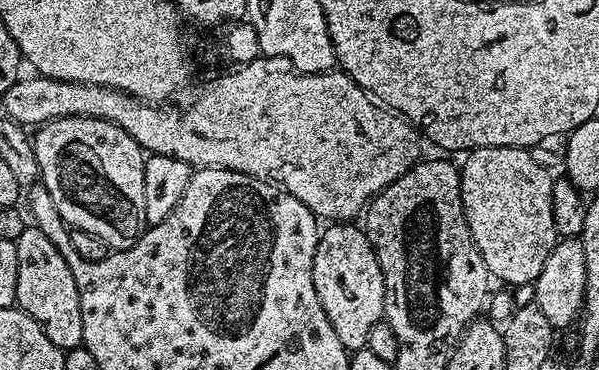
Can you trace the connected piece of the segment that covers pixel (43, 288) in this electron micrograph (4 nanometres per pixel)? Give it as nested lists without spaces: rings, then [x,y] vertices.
[[[26,226],[16,240],[19,250],[19,286],[16,307],[26,312],[31,319],[62,350],[82,347],[83,318],[79,310],[79,290],[71,268],[59,254],[59,250],[43,230]]]

